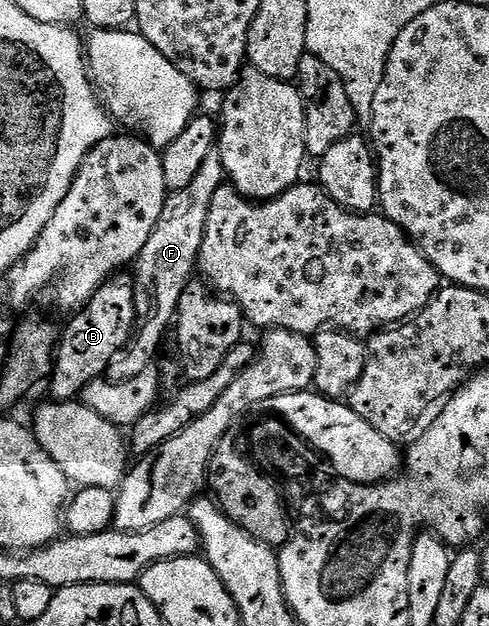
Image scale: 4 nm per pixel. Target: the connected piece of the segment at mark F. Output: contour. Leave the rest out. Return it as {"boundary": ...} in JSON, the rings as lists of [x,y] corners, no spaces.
{"boundary":[[[214,153],[206,157],[202,169],[198,169],[198,177],[194,177],[186,189],[171,192],[166,205],[162,205],[162,217],[158,217],[158,225],[154,225],[154,233],[150,233],[146,249],[142,249],[134,264],[134,287],[139,292],[139,302],[144,304],[152,299],[152,312],[145,319],[143,316],[139,320],[132,338],[124,348],[114,353],[114,361],[110,361],[106,372],[112,382],[130,381],[130,377],[138,377],[138,373],[157,362],[155,359],[160,351],[160,342],[167,331],[169,334],[176,306],[180,304],[182,293],[198,267],[202,237],[208,228],[210,201],[214,201],[214,193],[218,193],[218,189],[225,186],[225,183],[224,166],[219,154]]]}

